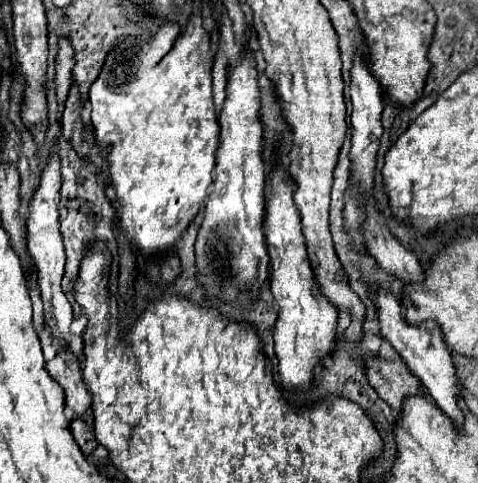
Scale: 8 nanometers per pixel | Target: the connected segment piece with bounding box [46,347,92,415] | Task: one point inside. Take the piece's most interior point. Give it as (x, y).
(65, 369)

